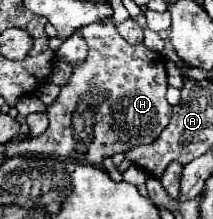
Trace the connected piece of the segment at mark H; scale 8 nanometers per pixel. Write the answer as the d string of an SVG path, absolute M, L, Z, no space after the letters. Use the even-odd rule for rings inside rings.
M90 24L80 32L88 42L86 60L74 64L68 84L46 108L50 118L46 132L20 144L24 146L22 154L34 152L100 166L106 156L154 142L168 126L172 106L166 102L168 82L162 54L148 50L144 44L128 44L114 26ZM100 48L108 56L100 56Z

